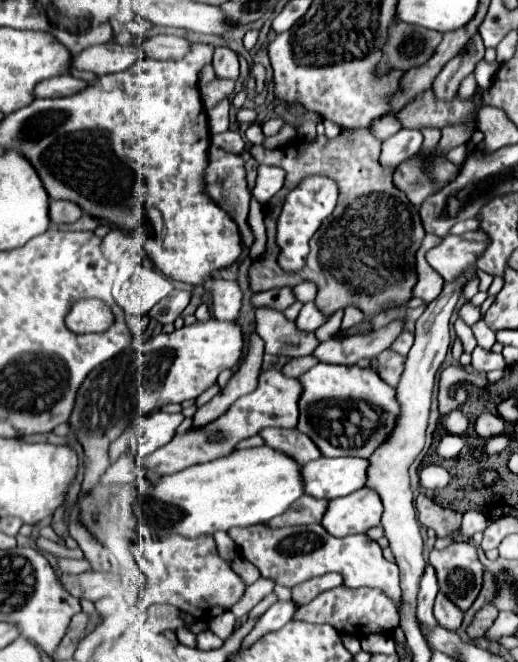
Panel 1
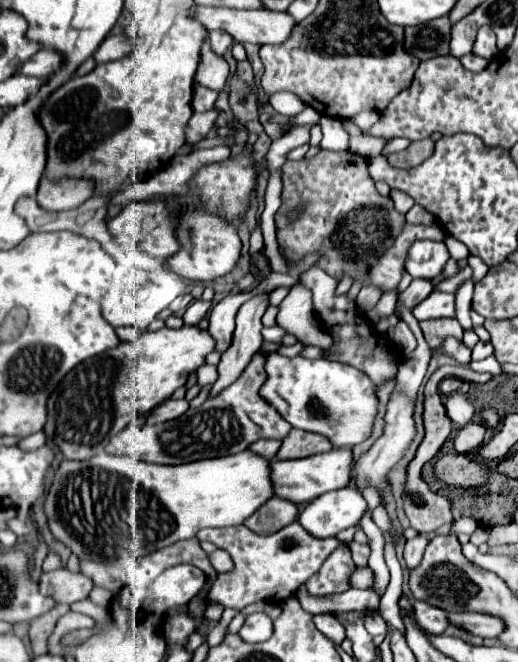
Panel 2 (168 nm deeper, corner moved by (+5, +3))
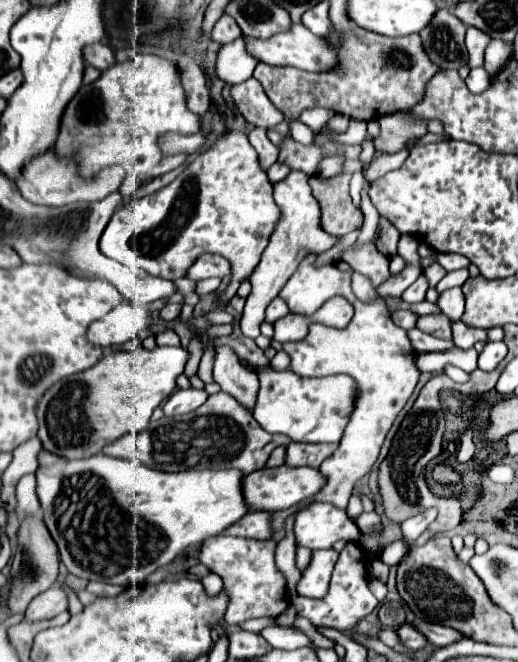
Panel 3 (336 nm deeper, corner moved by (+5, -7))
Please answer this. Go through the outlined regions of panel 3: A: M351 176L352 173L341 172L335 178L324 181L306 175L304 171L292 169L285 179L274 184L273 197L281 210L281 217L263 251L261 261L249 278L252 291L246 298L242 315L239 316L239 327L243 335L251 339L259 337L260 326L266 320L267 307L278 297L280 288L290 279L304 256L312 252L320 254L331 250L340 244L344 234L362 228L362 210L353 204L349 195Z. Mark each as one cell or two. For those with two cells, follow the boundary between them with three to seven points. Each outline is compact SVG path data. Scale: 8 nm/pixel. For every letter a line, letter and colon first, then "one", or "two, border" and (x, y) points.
A: two, border (310, 176), (308, 184), (311, 187), (311, 194), (319, 206), (321, 225), (340, 239)

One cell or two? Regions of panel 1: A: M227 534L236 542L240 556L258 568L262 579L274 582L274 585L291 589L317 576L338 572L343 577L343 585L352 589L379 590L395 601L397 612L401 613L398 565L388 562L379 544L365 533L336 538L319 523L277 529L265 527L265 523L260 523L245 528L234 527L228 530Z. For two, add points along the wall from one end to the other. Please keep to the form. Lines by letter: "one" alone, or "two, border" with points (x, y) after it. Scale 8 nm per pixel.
A: one

